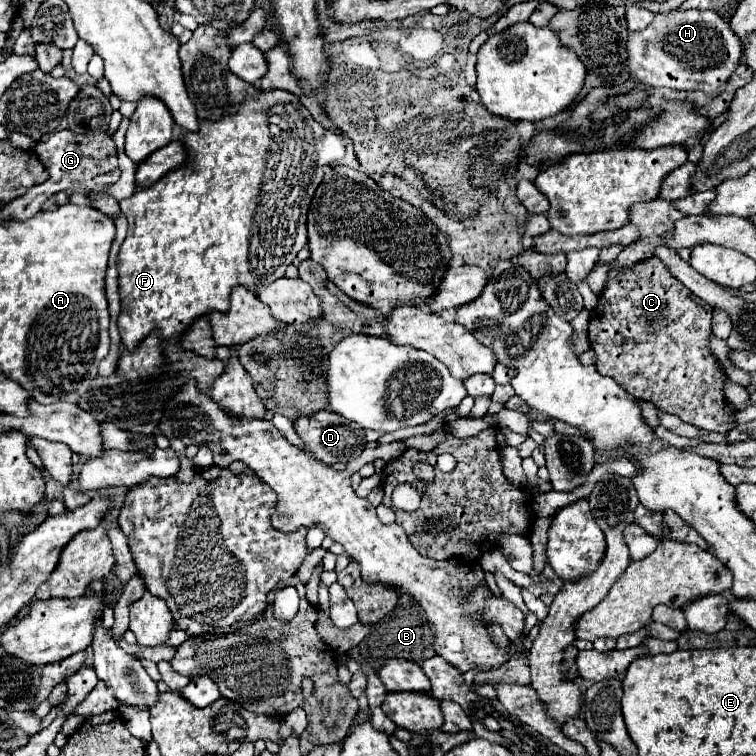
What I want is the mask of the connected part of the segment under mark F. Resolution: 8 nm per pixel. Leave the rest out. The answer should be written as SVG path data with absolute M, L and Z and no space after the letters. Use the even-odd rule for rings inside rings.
M261 91L259 95L247 97L243 105L239 107L237 115L223 117L221 121L201 121L201 127L197 133L187 133L183 131L181 137L183 145L187 145L187 165L167 173L163 179L159 179L155 185L149 189L137 191L133 197L121 201L121 211L125 213L129 221L129 233L127 239L123 241L117 257L117 269L119 269L119 295L121 295L121 313L117 319L117 327L121 333L121 341L127 351L137 349L137 345L153 331L159 329L161 339L179 339L195 319L209 315L213 311L223 311L227 313L229 309L229 295L233 287L247 287L253 295L259 291L259 287L269 285L269 281L279 279L285 275L287 267L295 261L297 253L307 245L307 209L311 205L311 197L315 195L315 189L323 181L323 167L331 165L337 159L343 159L345 155L345 143L343 139L335 133L319 125L311 113L299 103L299 99L287 91Z

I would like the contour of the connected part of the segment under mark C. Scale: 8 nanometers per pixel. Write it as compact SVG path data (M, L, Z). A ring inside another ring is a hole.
M657 257L627 271L611 269L607 289L599 297L597 307L591 311L589 321L589 343L597 355L597 371L613 377L633 397L651 401L663 413L677 415L681 421L705 431L725 433L735 423L733 413L727 411L723 373L717 367L715 355L709 351L711 313L711 305L695 297Z

